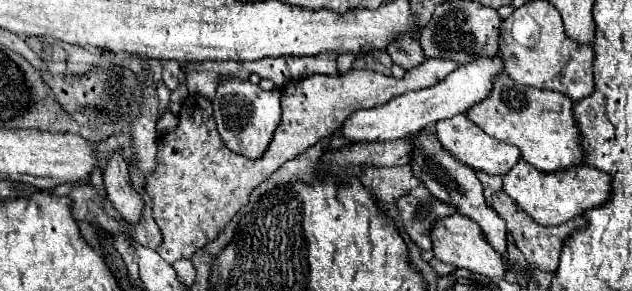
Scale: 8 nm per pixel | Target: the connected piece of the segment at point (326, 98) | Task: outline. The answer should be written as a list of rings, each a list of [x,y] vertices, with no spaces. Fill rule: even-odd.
[[[428,58],[408,70],[402,80],[374,70],[350,70],[336,76],[312,74],[304,80],[294,80],[282,90],[282,120],[274,132],[274,140],[268,146],[268,152],[256,162],[244,160],[244,156],[236,156],[224,148],[216,132],[210,100],[204,100],[204,96],[188,96],[182,104],[178,128],[158,138],[158,166],[146,186],[146,192],[154,202],[156,224],[162,228],[164,236],[160,256],[168,264],[190,260],[196,250],[218,238],[236,212],[248,204],[256,186],[274,174],[286,160],[296,158],[320,138],[332,136],[352,112],[382,106],[410,90],[434,86],[454,70],[458,70],[454,60]]]

